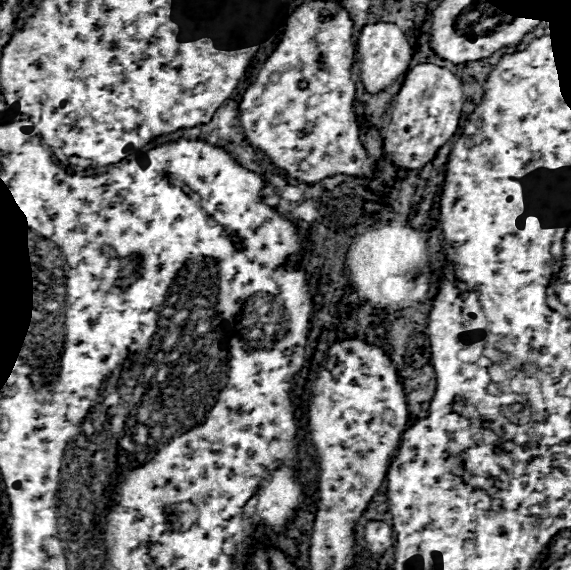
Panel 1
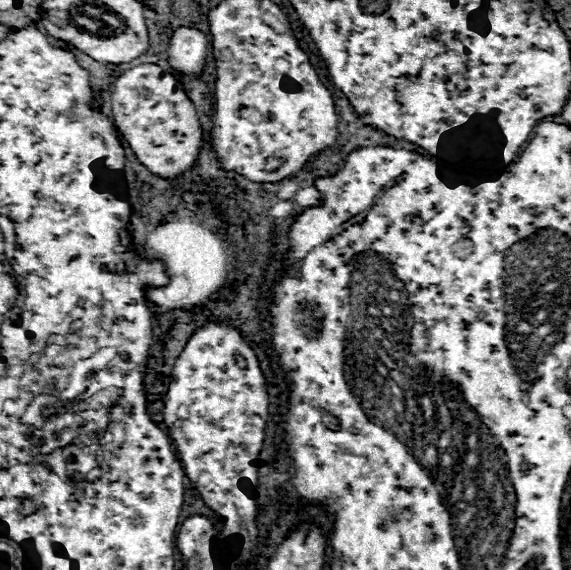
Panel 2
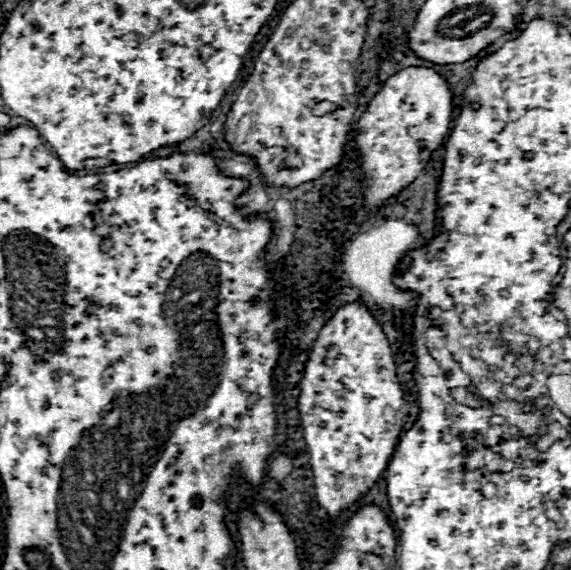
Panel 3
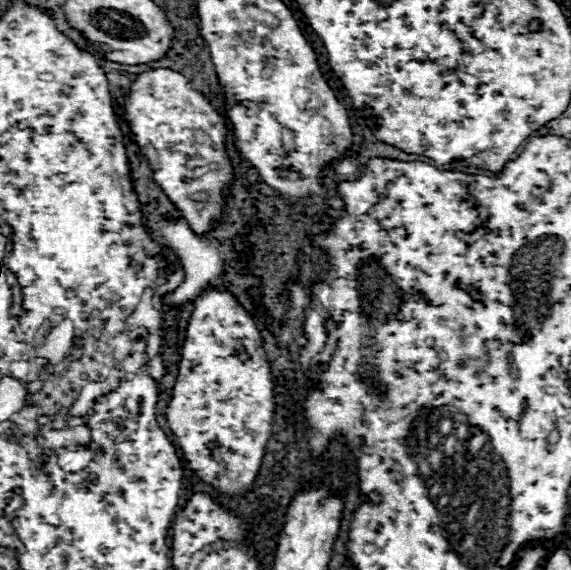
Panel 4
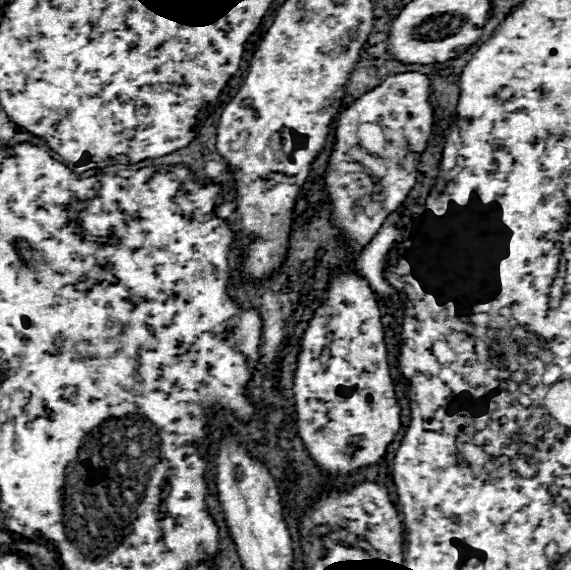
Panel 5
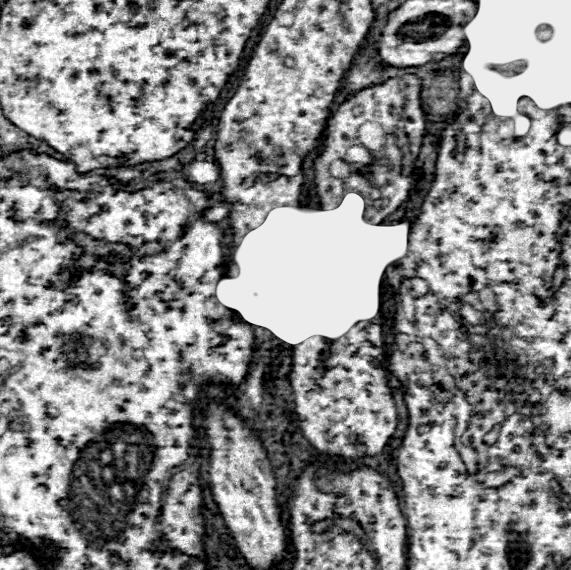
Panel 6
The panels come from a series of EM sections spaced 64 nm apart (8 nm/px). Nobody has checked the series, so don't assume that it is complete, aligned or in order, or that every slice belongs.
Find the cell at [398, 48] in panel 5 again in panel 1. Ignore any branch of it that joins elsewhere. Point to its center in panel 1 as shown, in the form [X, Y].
[479, 18]

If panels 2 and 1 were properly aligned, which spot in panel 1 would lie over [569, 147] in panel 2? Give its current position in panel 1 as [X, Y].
[1, 147]

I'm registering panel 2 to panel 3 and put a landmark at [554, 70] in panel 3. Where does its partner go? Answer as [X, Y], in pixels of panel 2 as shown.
[16, 70]

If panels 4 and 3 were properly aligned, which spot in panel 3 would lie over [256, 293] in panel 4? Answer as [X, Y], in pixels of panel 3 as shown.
[314, 293]

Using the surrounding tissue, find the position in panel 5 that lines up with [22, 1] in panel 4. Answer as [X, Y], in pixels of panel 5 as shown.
[548, 1]

